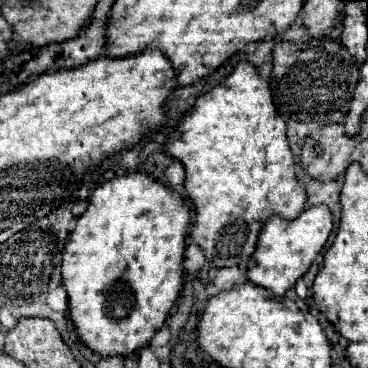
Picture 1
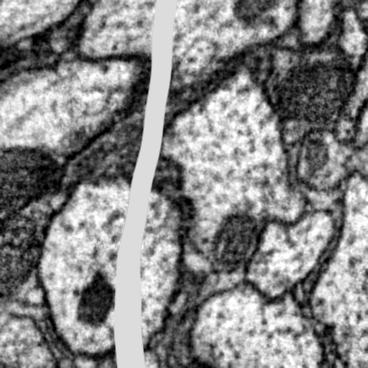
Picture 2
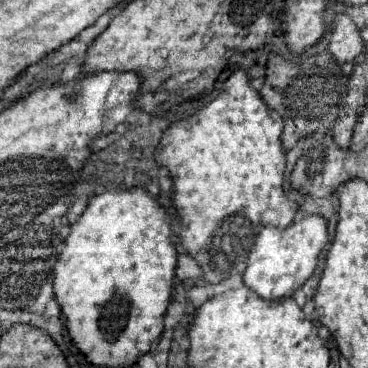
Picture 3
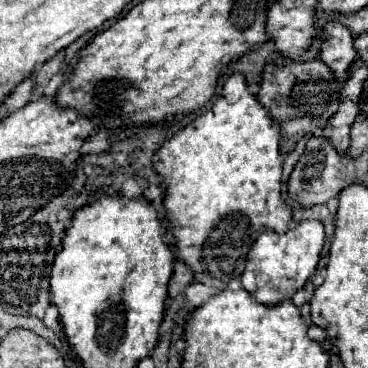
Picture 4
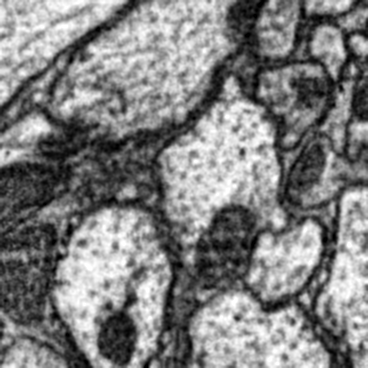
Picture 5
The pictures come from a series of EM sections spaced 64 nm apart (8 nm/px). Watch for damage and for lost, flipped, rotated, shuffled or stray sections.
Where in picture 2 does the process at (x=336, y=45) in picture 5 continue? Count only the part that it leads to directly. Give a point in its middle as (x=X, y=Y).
(x=354, y=42)

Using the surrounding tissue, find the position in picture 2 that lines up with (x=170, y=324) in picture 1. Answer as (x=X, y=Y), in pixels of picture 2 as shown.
(x=170, y=322)

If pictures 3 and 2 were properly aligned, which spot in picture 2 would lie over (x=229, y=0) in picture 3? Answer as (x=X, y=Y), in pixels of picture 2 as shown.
(x=234, y=0)

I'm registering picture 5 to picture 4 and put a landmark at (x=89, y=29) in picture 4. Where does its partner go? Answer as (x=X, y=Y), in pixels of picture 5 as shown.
(x=86, y=30)

